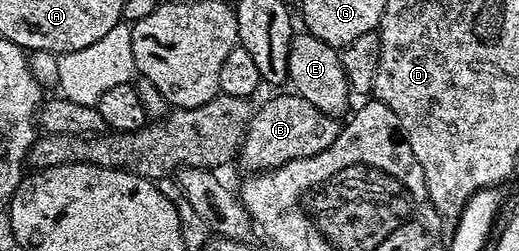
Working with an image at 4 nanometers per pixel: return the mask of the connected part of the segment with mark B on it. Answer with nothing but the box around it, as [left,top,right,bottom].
[240,93,339,172]

